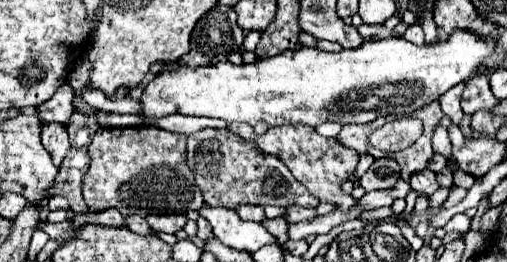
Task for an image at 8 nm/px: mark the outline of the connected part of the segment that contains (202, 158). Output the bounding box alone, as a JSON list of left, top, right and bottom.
[187,128,317,208]

